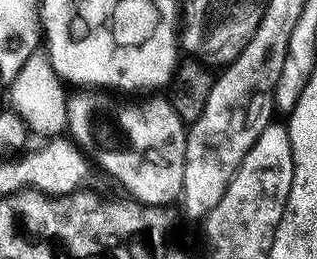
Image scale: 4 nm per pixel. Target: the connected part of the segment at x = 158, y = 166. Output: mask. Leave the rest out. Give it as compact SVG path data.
M75 90L66 97L66 131L71 132L75 144L87 156L92 156L121 187L128 197L134 198L144 206L167 206L170 200L180 195L183 188L183 167L187 128L183 119L173 110L170 99L151 94L148 100L139 100L136 104L126 104L123 100L114 100L114 95L103 90Z

